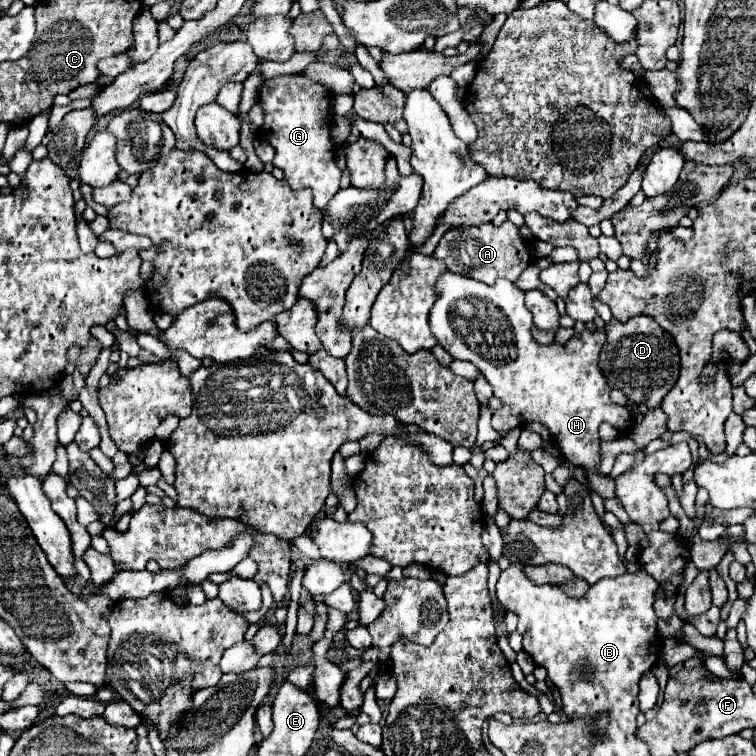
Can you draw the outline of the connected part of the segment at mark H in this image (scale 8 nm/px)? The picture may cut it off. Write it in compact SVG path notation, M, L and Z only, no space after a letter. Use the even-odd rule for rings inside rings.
M445 272L437 280L439 298L431 308L429 324L431 332L437 336L439 344L453 356L461 360L469 360L475 364L493 386L493 396L503 402L503 408L493 412L493 428L499 436L519 426L519 416L525 422L541 422L547 426L553 444L559 448L561 456L573 466L581 466L587 472L590 489L603 499L606 498L606 488L615 488L612 478L599 474L599 436L597 426L601 422L629 422L631 412L625 406L613 404L609 398L609 384L599 368L599 352L605 344L605 332L585 330L583 334L575 334L565 346L539 346L531 336L531 312L525 308L525 292L519 290L511 280L499 278L495 286L487 286L477 280L469 280L465 276Z

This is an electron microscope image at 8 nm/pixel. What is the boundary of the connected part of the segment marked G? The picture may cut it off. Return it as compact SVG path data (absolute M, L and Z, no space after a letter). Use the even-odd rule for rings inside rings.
M283 74L263 82L259 100L265 112L265 124L259 136L275 148L273 166L283 170L291 190L313 190L313 204L323 212L323 236L331 238L337 232L337 224L327 216L327 204L341 190L339 180L343 174L335 162L335 144L331 142L331 92L323 84L311 82L305 74Z

